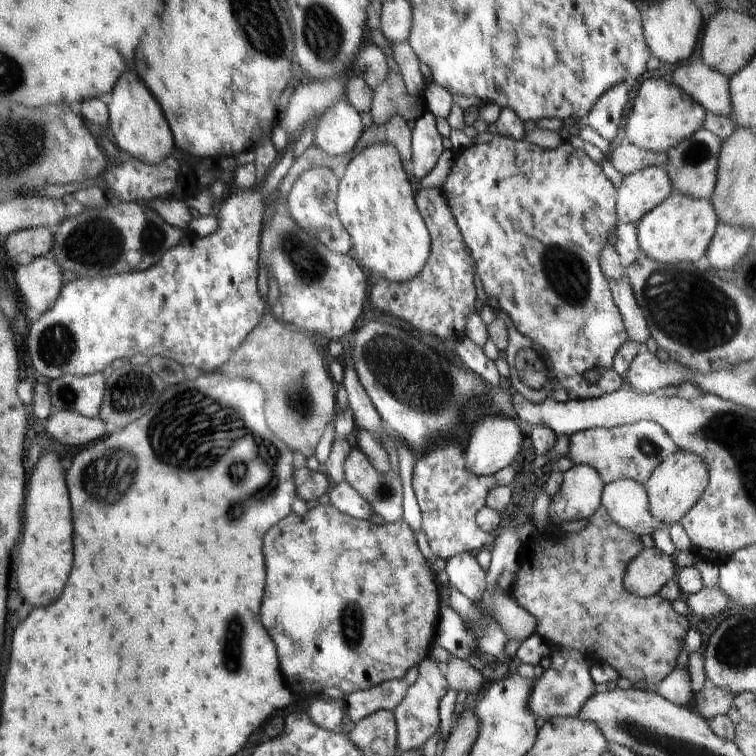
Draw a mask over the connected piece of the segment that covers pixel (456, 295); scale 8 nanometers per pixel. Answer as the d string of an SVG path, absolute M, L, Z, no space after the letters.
M440 188L420 189L420 192L416 193L416 206L431 238L426 264L413 279L406 282L380 278L370 290L370 298L374 308L388 312L402 322L408 322L418 332L436 336L444 342L456 342L465 337L468 317L475 312L476 272L473 257Z

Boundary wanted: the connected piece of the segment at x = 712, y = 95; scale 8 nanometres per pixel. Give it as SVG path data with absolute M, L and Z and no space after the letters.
M697 44L692 54L690 54L685 61L672 67L674 74L670 76L670 81L674 83L677 88L683 90L692 101L700 105L705 112L712 112L712 114L718 114L718 116L730 117L732 114L729 93L730 79L725 74L706 66L701 57L701 50L702 44Z

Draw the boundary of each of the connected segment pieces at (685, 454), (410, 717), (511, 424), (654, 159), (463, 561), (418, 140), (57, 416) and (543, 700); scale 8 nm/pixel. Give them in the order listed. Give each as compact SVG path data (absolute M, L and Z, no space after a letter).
M677 449L674 454L667 456L656 466L646 481L649 511L654 518L668 526L679 523L688 510L700 500L708 483L708 471L703 459L695 453Z
M428 655L419 664L417 680L409 686L406 696L395 706L394 714L397 726L397 748L406 751L423 750L426 740L436 734L440 726L438 707L441 698L449 689L442 665L433 656Z
M499 412L483 416L474 424L472 434L465 446L467 467L478 476L496 474L498 470L502 470L518 458L525 435L518 423L511 417L505 417Z
M624 122L620 123L620 130L617 132L612 144L606 150L608 159L620 174L623 176L638 172L646 167L654 165L665 166L667 163L666 153L655 153L638 148L628 140Z
M461 552L447 558L446 572L452 583L473 603L480 602L485 589L485 571L480 567L476 554Z
M426 110L416 120L416 126L411 134L411 160L408 167L409 174L416 178L424 178L434 170L440 154L445 150L442 137L437 129L435 116Z
M52 410L44 425L50 438L66 446L84 446L107 436L99 416L87 417L76 411Z
M563 647L554 652L551 664L543 674L534 679L526 699L527 709L535 719L550 720L554 717L578 716L580 707L596 692L592 677L589 673L590 662L585 661L585 654L573 648Z

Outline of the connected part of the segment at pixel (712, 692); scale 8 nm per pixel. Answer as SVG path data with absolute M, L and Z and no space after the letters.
M707 683L693 696L691 707L709 720L718 715L726 715L734 697L730 690Z

